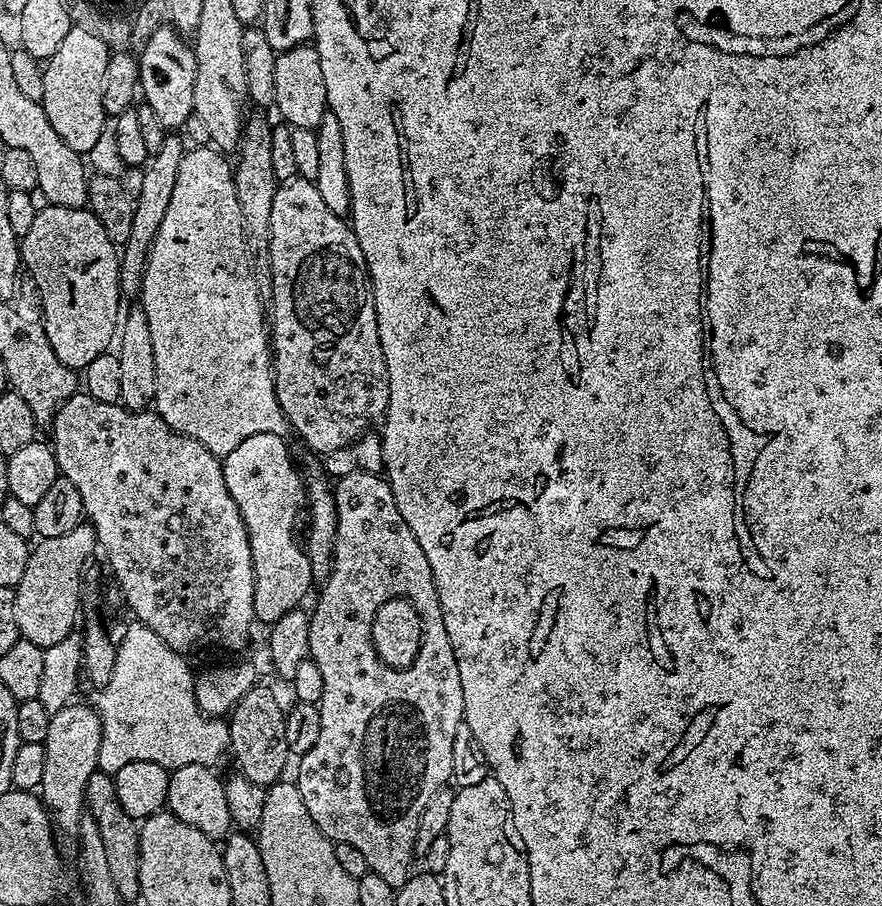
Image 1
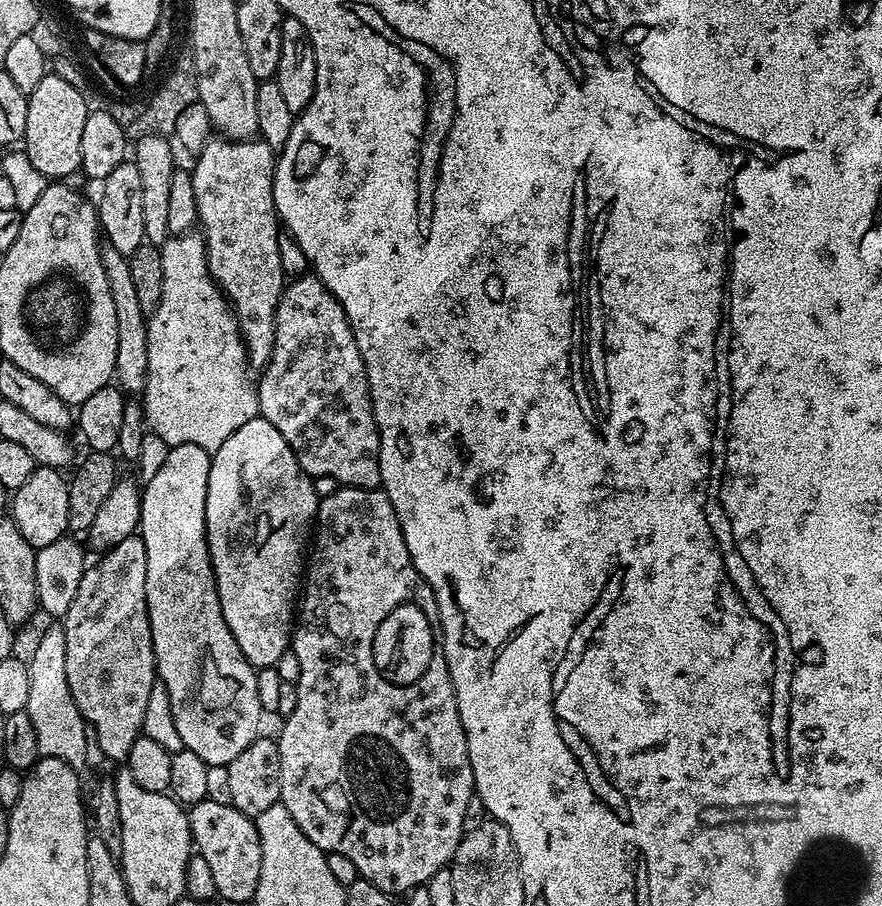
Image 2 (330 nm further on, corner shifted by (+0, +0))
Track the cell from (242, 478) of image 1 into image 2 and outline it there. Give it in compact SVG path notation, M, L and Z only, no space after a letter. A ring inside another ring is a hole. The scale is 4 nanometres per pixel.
M261 415L246 422L246 426L238 426L238 430L234 430L234 434L230 434L230 438L226 438L226 442L222 442L222 446L218 446L218 450L211 453L211 458L212 465L206 490L206 530L208 531L210 562L214 570L218 598L222 606L222 618L226 618L226 626L230 626L230 634L234 634L234 642L238 642L238 650L242 650L246 662L250 662L252 667L257 670L271 668L278 662L278 658L282 658L282 654L289 651L290 648L290 637L294 631L294 617L298 612L298 593L301 591L302 577L306 572L306 553L310 548L310 533L314 528L318 507L318 495L316 496L316 488L312 485L315 483L313 477L302 470L298 458L292 453L291 446L286 442L286 438L282 438L282 434L278 434L278 430L274 430L274 426L270 426L270 422Z

